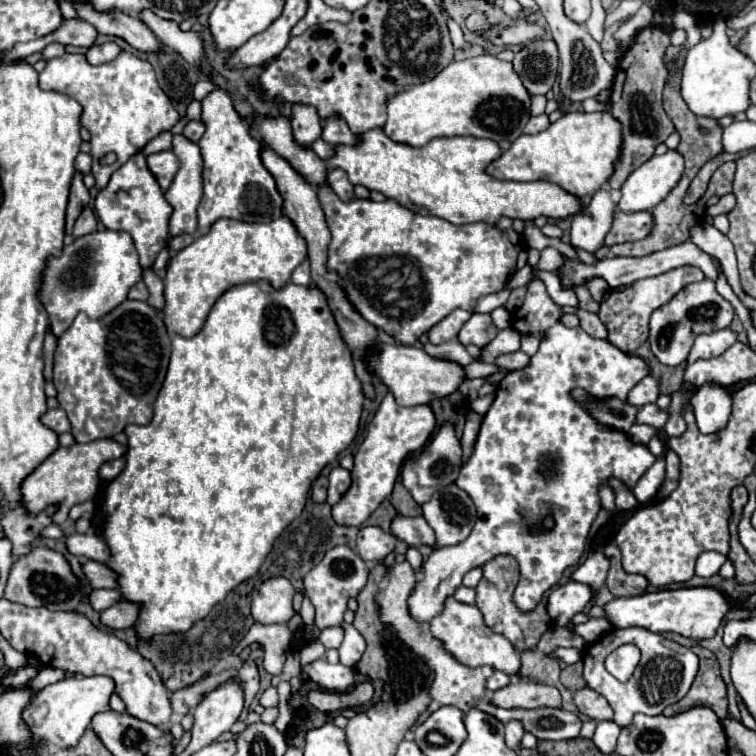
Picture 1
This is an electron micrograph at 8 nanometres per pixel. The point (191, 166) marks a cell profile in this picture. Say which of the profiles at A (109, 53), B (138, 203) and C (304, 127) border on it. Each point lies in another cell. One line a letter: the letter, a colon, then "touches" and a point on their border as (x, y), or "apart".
A: apart
B: touches (169, 215)
C: apart

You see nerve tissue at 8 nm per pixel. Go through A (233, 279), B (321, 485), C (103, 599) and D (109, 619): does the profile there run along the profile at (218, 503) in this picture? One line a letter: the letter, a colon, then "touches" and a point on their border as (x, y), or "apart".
A: touches (222, 294)
B: touches (311, 486)
C: touches (119, 594)
D: touches (136, 609)

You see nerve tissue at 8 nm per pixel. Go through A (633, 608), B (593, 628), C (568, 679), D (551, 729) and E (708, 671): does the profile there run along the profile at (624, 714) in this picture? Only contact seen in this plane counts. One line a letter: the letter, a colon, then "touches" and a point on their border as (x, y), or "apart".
A: touches (639, 626)
B: touches (600, 638)
C: touches (582, 673)
D: apart
E: touches (691, 683)

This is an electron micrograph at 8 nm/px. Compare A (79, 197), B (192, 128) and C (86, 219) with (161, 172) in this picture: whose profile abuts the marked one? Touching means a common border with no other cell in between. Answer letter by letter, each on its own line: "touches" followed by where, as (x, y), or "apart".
A: apart
B: apart
C: apart

